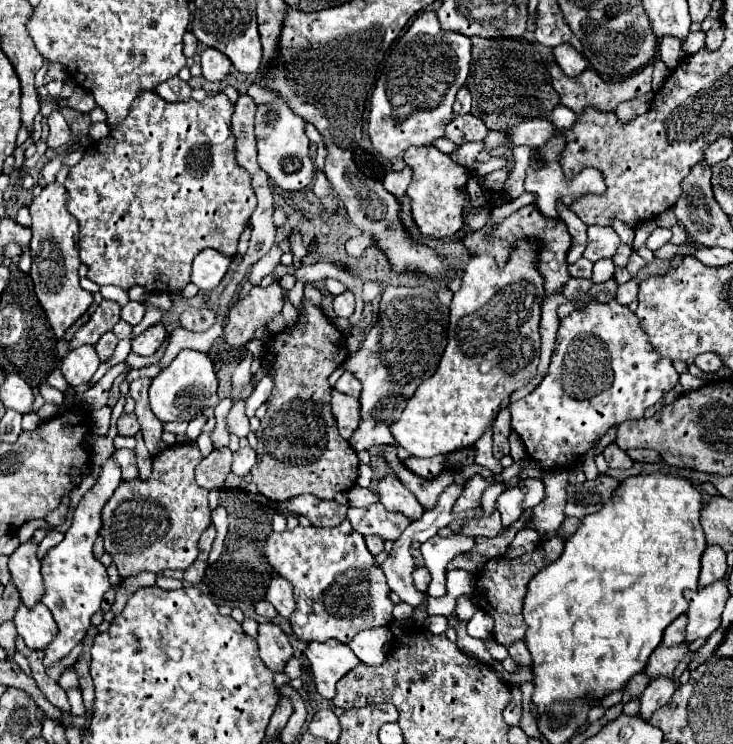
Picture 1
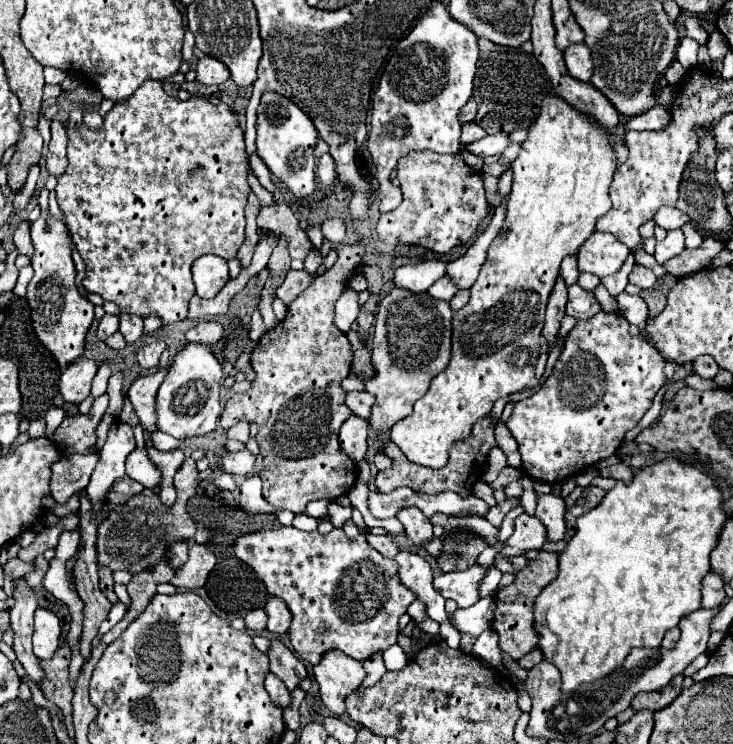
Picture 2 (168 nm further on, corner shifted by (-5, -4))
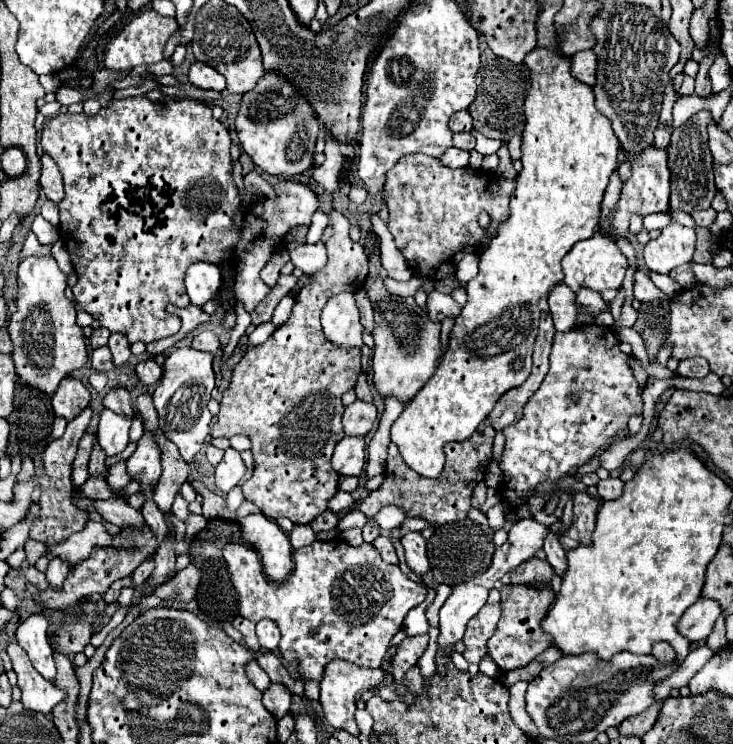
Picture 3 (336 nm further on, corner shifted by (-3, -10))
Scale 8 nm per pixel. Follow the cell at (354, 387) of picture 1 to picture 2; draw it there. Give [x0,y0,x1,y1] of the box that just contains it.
[345,391,375,419]

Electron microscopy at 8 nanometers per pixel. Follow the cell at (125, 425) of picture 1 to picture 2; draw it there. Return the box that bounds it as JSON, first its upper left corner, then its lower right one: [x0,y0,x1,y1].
[119,399,139,427]

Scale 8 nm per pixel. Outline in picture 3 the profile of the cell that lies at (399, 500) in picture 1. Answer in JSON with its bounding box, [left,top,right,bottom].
[403,533,431,577]

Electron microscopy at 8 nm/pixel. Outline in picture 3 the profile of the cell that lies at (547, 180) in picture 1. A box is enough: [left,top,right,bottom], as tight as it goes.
[391,47,619,477]

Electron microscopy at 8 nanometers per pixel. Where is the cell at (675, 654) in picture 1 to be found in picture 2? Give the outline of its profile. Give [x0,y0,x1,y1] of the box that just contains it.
[631,673,683,711]

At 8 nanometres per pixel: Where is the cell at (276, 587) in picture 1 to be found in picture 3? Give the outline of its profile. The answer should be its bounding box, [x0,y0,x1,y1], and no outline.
[257,619,279,651]

